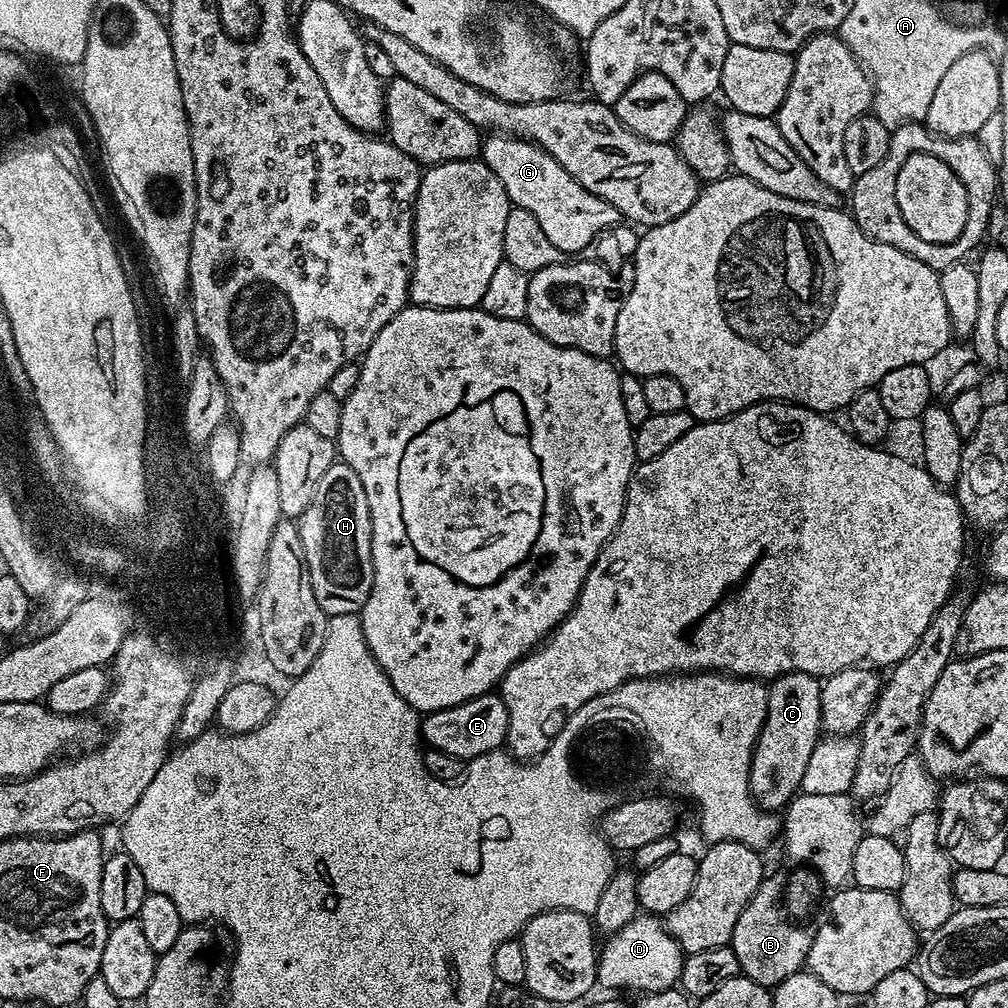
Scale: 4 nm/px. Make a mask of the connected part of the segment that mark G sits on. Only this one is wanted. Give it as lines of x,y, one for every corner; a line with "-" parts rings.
503,134
485,135
482,140
482,159
490,166
490,170
494,170
498,182
502,182
509,201
515,207
530,210
530,214
534,214
534,219
538,221
538,226
542,226
542,234
546,234
546,238
550,238
550,242
554,242
554,246
562,254
580,252
583,248
585,251
597,236
621,223
622,217
618,209
610,206
610,202
590,194
590,190
581,186
569,172
562,170
562,166
558,166
558,162
550,158
546,150
530,140
519,140
516,136

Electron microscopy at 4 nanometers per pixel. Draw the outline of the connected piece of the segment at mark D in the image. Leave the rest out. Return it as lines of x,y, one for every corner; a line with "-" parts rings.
638,914
622,930
613,933
597,957
597,983
610,990
638,990
637,993
665,992
675,987
684,965
684,951
669,934
665,923
654,914

